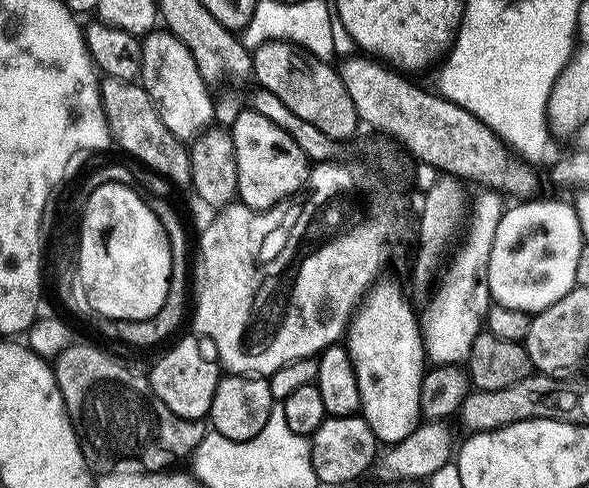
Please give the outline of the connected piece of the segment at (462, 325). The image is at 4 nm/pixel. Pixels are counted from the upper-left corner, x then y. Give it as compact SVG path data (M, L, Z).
M485 197L489 198L479 199L474 206L472 203L467 233L464 235L465 244L458 250L453 264L449 268L446 267L447 278L433 302L433 307L419 318L428 361L439 366L456 366L468 359L471 344L475 344L478 334L482 333L485 317L489 315L491 299L487 268L491 244L495 242L495 228L499 228L503 205L501 206L500 197Z

